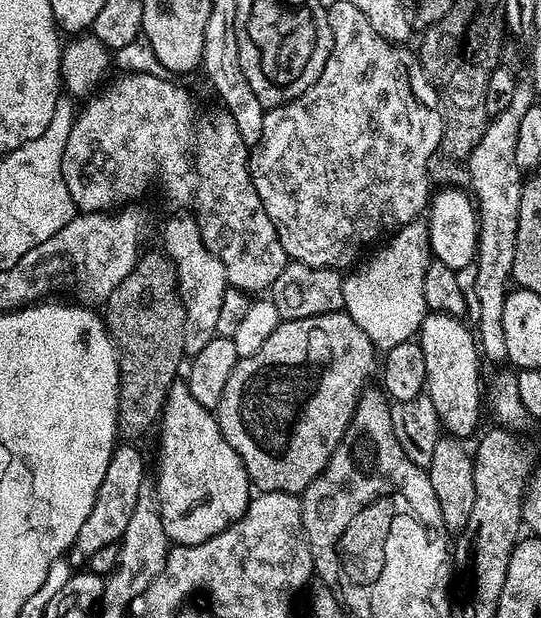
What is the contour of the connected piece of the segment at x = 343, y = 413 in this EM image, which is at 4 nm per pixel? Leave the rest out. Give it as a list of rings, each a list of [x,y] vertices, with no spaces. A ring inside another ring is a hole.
[[[344,310],[319,314],[311,318],[282,320],[280,326],[275,330],[275,334],[271,334],[271,338],[267,338],[267,342],[263,342],[263,350],[259,350],[250,356],[240,357],[235,370],[231,370],[231,378],[227,378],[227,386],[223,386],[223,394],[216,406],[215,415],[223,438],[227,438],[227,442],[231,442],[231,450],[235,450],[235,454],[239,454],[239,458],[244,462],[245,469],[249,474],[250,485],[261,492],[304,493],[307,485],[325,469],[331,454],[339,446],[343,434],[353,420],[353,411],[357,405],[357,399],[359,399],[367,382],[369,382],[365,380],[371,379],[372,376],[374,379],[378,368],[379,350],[373,345],[371,338],[367,338],[367,334],[363,330],[359,330],[359,326],[349,317],[349,313]]]

